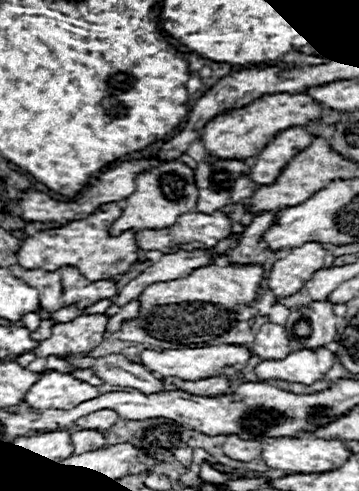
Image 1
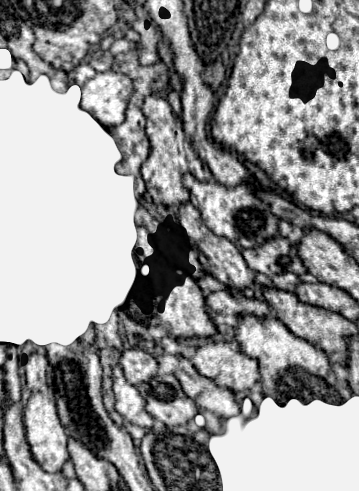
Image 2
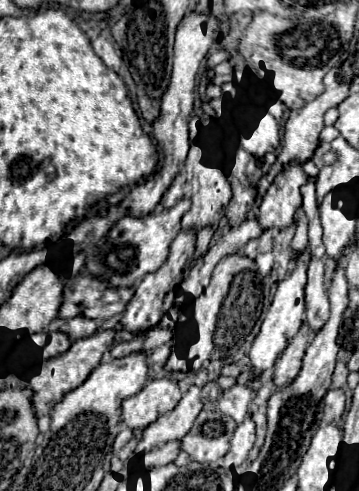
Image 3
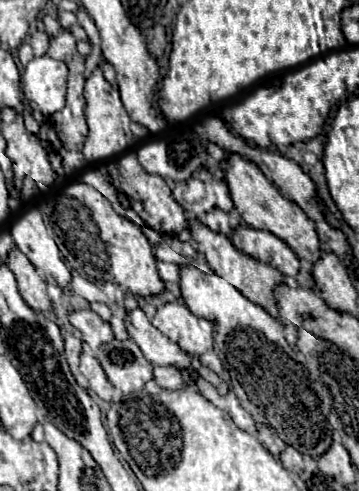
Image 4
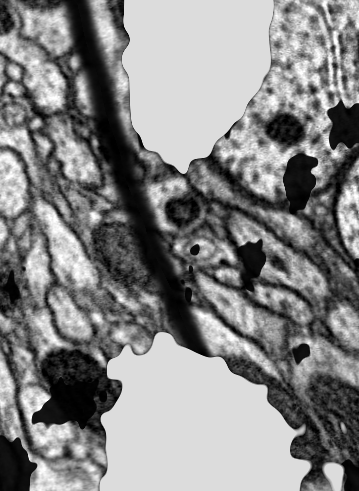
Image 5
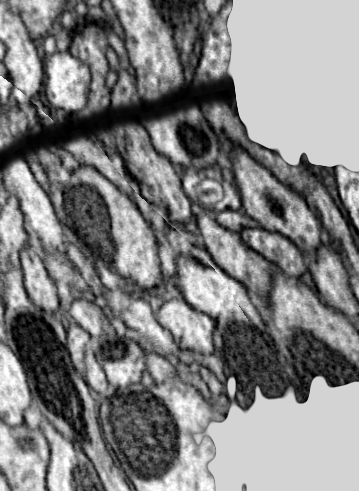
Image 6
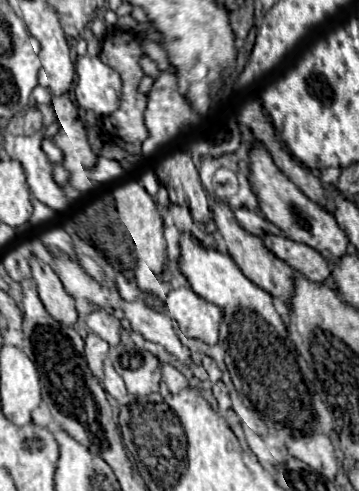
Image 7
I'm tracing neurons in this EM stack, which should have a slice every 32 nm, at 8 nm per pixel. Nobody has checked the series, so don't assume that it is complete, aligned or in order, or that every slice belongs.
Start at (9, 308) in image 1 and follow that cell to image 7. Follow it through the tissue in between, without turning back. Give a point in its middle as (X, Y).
(98, 83)

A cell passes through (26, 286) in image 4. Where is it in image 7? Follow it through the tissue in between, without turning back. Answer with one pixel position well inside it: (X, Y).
(58, 304)

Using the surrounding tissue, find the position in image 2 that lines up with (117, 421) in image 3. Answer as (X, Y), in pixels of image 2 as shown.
(262, 380)

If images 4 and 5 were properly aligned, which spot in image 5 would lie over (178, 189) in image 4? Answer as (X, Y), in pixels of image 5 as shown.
(179, 245)

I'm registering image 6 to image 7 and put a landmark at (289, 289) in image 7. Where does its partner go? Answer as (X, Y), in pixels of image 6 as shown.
(264, 281)

